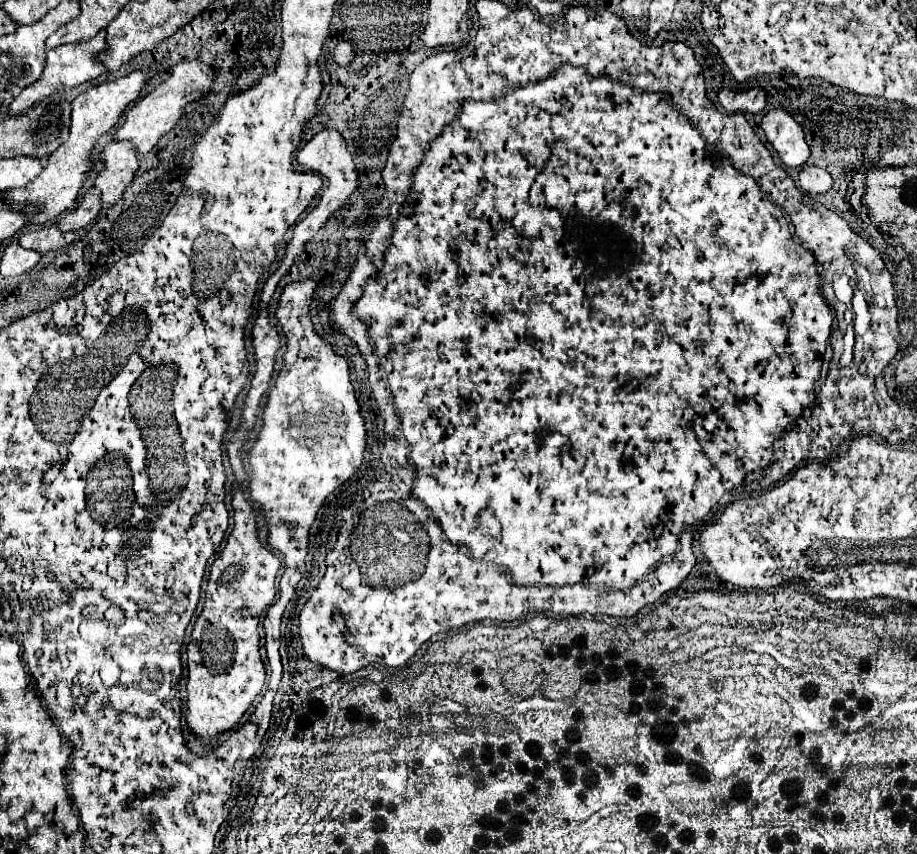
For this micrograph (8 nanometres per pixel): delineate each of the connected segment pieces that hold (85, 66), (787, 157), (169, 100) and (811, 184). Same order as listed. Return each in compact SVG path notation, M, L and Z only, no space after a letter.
M102 29L96 37L92 37L92 39L88 39L88 41L74 43L74 45L60 45L60 47L48 51L48 53L46 53L46 67L44 67L40 79L34 81L30 87L26 87L18 97L14 97L14 101L12 101L10 107L8 107L8 113L10 113L10 115L18 115L18 113L26 111L28 107L32 107L34 103L42 101L44 97L52 95L52 93L68 91L68 89L72 89L72 87L76 87L76 85L80 85L80 83L86 83L86 81L96 79L98 75L104 73L104 67L98 65L92 57L94 57L96 53L104 51L104 49L106 49L106 31Z
M768 111L762 117L762 129L784 165L800 167L806 163L810 157L810 147L806 145L804 131L786 111Z
M202 61L178 63L166 81L162 81L154 91L136 101L136 105L128 111L124 125L116 129L114 141L132 141L132 145L138 151L138 159L142 159L148 151L152 151L152 147L160 141L160 137L166 135L178 123L186 103L200 99L204 93L212 89L212 81L214 81L214 71L210 65Z
M802 167L798 173L798 181L806 193L826 193L832 189L830 173L820 167Z

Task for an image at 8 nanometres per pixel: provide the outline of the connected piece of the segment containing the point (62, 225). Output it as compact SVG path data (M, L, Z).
M90 187L88 193L82 197L80 205L66 213L62 219L58 219L58 229L60 231L78 231L84 229L90 221L94 221L98 217L100 211L100 191L96 187Z

